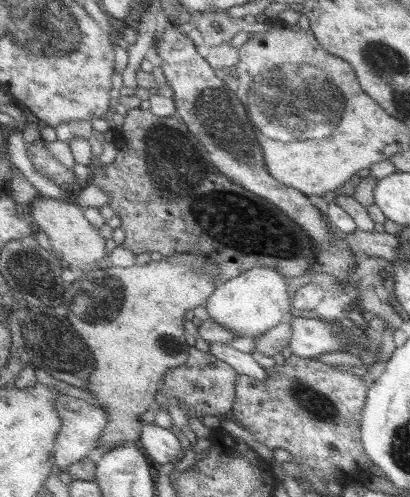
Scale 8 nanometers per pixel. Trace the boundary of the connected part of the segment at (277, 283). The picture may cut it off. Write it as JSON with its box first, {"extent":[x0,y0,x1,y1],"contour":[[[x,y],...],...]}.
{"extent":[207,267,295,338],"contour":[[[256,267],[232,281],[221,283],[210,297],[207,310],[211,318],[238,336],[258,338],[291,317],[295,303],[288,279],[278,269]]]}

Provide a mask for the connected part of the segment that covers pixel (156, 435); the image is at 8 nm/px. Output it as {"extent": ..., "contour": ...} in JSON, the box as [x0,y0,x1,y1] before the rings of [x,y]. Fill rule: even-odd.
{"extent":[139,424,186,467],"contour":[[[156,424],[146,425],[139,441],[147,456],[159,467],[174,465],[182,460],[186,454],[182,440],[169,428],[162,428]]]}

